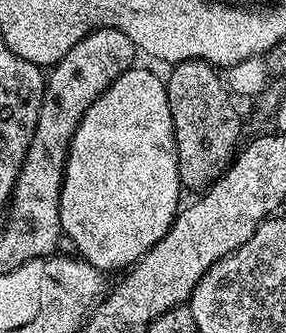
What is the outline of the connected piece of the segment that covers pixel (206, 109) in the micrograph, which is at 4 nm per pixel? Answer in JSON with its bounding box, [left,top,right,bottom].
[166,59,242,193]

